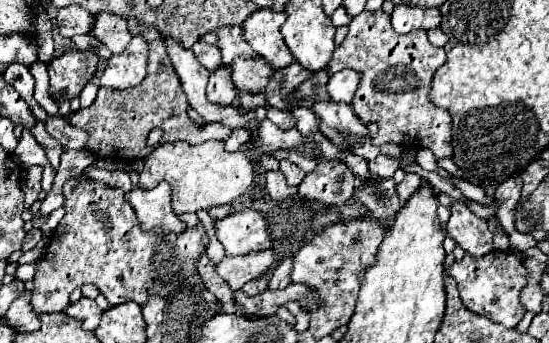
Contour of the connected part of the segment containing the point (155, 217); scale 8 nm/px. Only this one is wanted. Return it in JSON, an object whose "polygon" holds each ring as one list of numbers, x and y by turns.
{"polygon":[[166,182,150,190,134,186,130,192,126,192,126,200,136,210,142,228,152,230,156,226,162,226,164,232,182,232,186,224,174,216,170,206,170,196,172,188]]}

